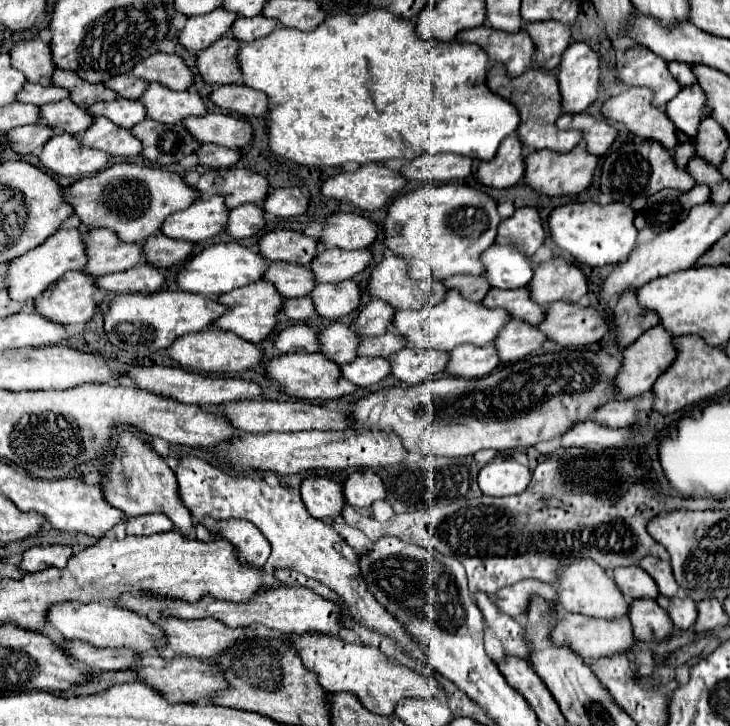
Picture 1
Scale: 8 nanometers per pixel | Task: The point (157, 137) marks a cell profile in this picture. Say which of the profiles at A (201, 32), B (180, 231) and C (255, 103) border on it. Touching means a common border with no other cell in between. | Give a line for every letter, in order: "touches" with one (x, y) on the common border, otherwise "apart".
A: apart
B: apart
C: apart

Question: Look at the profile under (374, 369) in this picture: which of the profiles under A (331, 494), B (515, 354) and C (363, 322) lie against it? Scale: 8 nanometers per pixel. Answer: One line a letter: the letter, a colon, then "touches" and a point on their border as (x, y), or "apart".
A: apart
B: apart
C: apart

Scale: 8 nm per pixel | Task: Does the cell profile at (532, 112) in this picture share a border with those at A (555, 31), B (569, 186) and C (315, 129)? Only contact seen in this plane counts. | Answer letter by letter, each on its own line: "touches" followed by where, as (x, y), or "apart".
A: touches (544, 69)
B: touches (551, 150)
C: touches (502, 97)

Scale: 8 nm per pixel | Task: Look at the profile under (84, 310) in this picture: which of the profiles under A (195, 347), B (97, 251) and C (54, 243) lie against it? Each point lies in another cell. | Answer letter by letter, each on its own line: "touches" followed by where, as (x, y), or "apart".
A: apart
B: touches (88, 274)
C: touches (56, 281)

